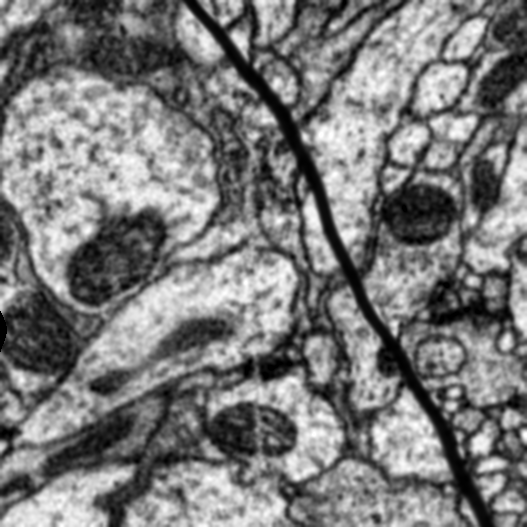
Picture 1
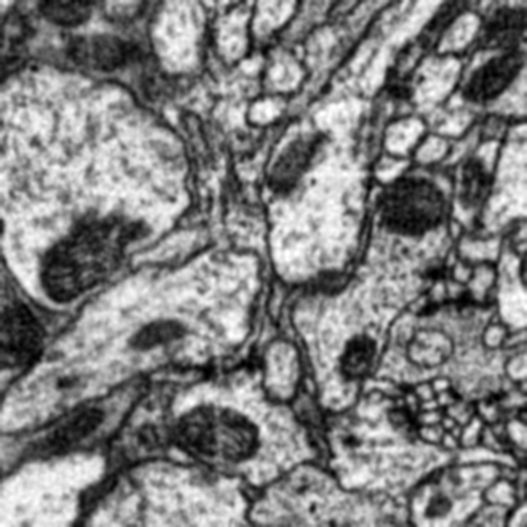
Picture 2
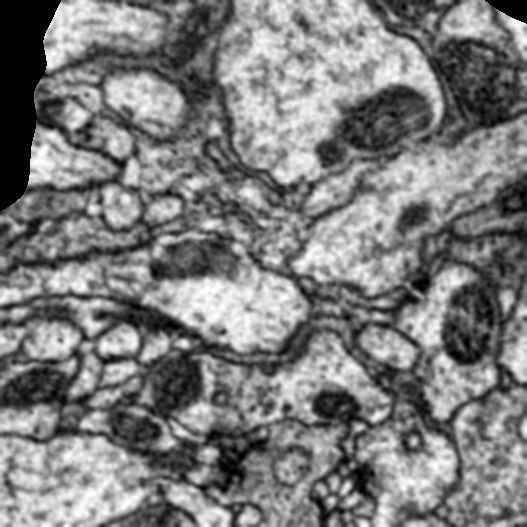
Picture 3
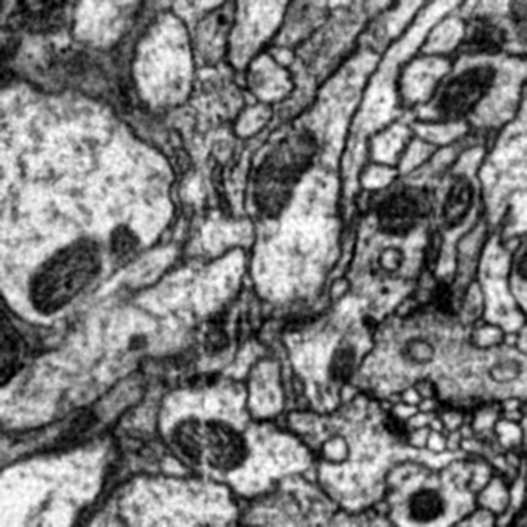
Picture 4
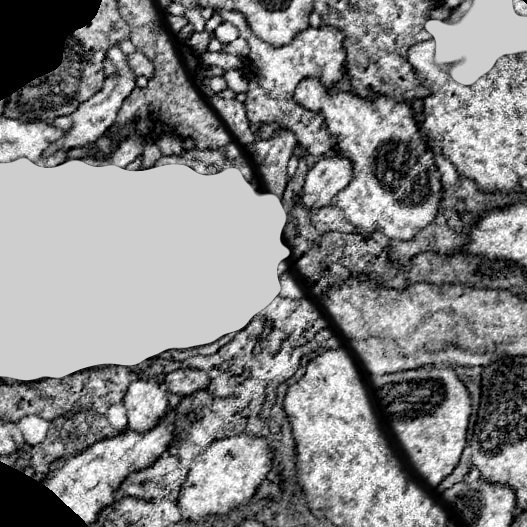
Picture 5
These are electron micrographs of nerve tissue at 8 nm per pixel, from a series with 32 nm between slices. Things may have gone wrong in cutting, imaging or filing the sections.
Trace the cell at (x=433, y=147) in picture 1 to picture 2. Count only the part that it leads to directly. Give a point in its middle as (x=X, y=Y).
(x=433, y=149)

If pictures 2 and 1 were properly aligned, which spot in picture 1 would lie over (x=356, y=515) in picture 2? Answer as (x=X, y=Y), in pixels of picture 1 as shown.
(x=400, y=508)

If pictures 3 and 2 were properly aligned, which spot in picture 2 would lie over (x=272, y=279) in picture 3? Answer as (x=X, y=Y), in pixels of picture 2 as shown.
(x=277, y=241)

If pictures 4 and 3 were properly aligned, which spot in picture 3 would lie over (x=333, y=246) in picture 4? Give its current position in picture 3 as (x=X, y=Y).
(x=236, y=343)

